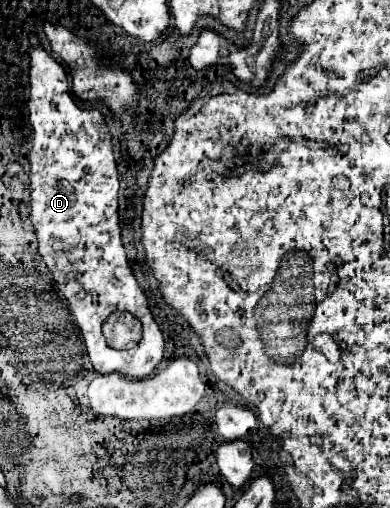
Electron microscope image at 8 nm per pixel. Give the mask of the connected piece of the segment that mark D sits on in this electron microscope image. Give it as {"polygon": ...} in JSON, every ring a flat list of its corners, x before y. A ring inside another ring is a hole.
{"polygon":[[30,32,30,72,28,72,28,126,32,148,28,152,30,162,30,218,38,234,38,252,52,272,60,292,66,296,70,304,70,312,76,318,76,324,82,332,92,368,100,374,116,372,120,376,130,378,148,378,154,374,164,354,164,338,154,322,146,296,142,294,130,266,126,260,126,252,120,240,118,226,118,170,114,160,112,134,104,122,104,116,96,108,82,108,80,102,72,96,68,86,68,76,60,62,54,60,50,52,44,50,36,32],[124,310,134,314,142,324,142,340,132,350,116,350,106,344,102,334,104,320,116,312]]}

